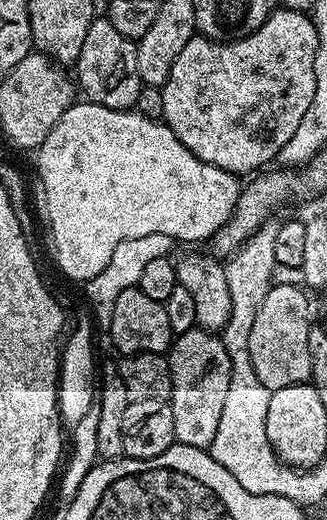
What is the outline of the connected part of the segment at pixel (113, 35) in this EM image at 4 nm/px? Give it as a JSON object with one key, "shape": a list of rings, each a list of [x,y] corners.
{"shape":[[[106,16],[93,17],[90,28],[86,28],[86,41],[82,43],[82,52],[74,63],[75,81],[84,89],[83,97],[90,102],[97,102],[106,108],[130,110],[135,107],[138,92],[142,85],[138,76],[136,42],[122,36]]]}

